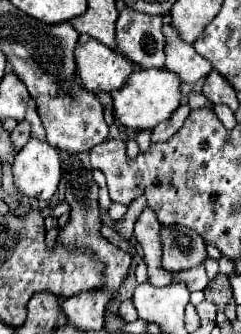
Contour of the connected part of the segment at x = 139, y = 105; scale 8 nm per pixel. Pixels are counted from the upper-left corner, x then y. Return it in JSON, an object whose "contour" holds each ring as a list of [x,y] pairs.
{"contour":[[[167,68],[157,70],[135,70],[121,90],[111,92],[115,118],[135,130],[153,130],[157,124],[167,122],[171,114],[181,106],[181,82],[177,74],[171,74]]]}

